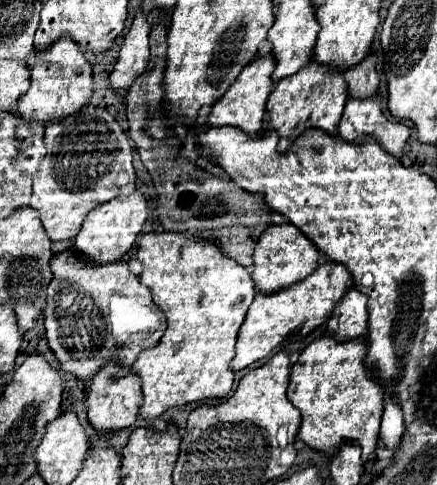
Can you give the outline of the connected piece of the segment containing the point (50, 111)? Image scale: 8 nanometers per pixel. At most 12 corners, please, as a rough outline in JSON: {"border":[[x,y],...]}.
{"border":[[63,37],[35,55],[17,113],[61,123],[89,105],[93,77]]}

